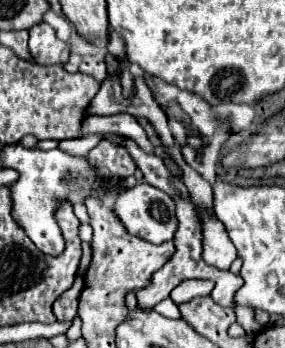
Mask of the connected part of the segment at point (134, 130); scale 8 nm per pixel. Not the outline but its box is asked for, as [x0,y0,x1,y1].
[84,113,153,154]

